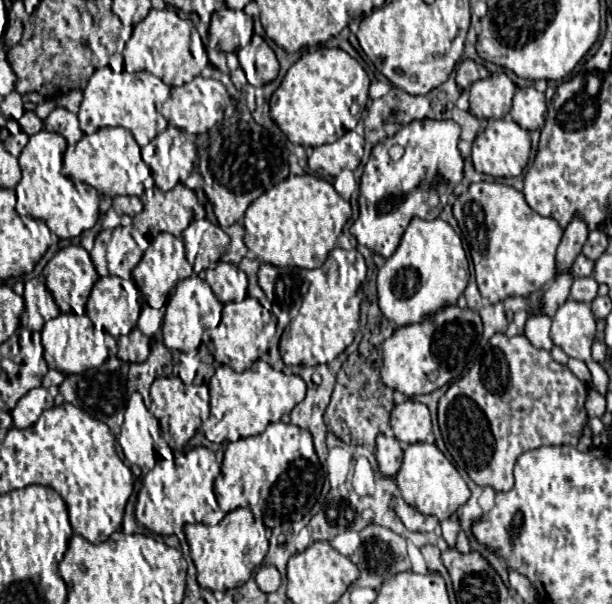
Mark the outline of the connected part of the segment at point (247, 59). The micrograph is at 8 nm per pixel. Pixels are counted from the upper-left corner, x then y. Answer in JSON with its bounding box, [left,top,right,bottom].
[237,34,278,87]

